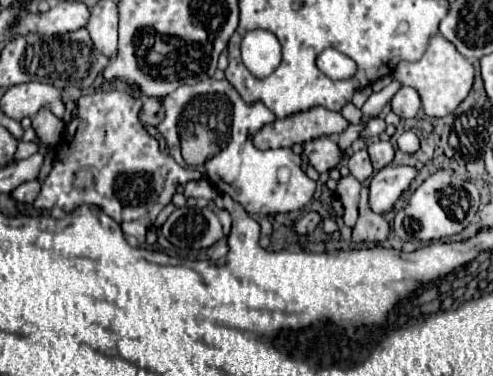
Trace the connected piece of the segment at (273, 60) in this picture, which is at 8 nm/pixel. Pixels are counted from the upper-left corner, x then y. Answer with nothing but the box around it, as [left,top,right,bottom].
[240,29,281,78]

